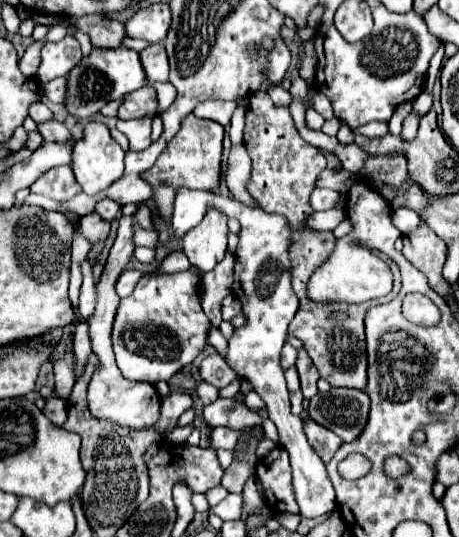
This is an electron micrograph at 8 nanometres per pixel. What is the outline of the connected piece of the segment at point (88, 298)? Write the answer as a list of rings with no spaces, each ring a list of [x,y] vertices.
[[[88,262],[82,264],[82,274],[84,274],[84,284],[80,292],[80,314],[90,316],[94,314],[94,304],[96,304],[96,282],[92,280],[92,266]]]

